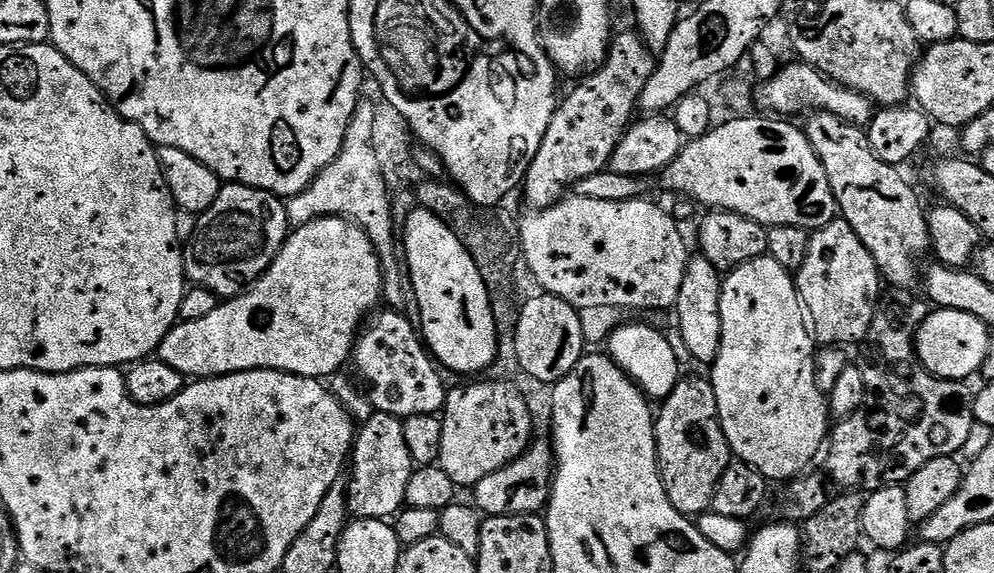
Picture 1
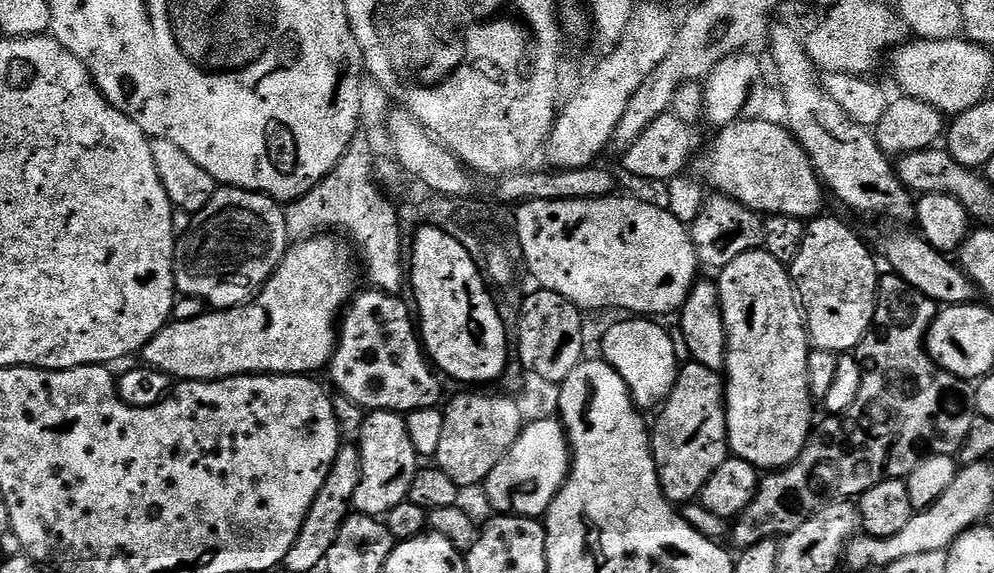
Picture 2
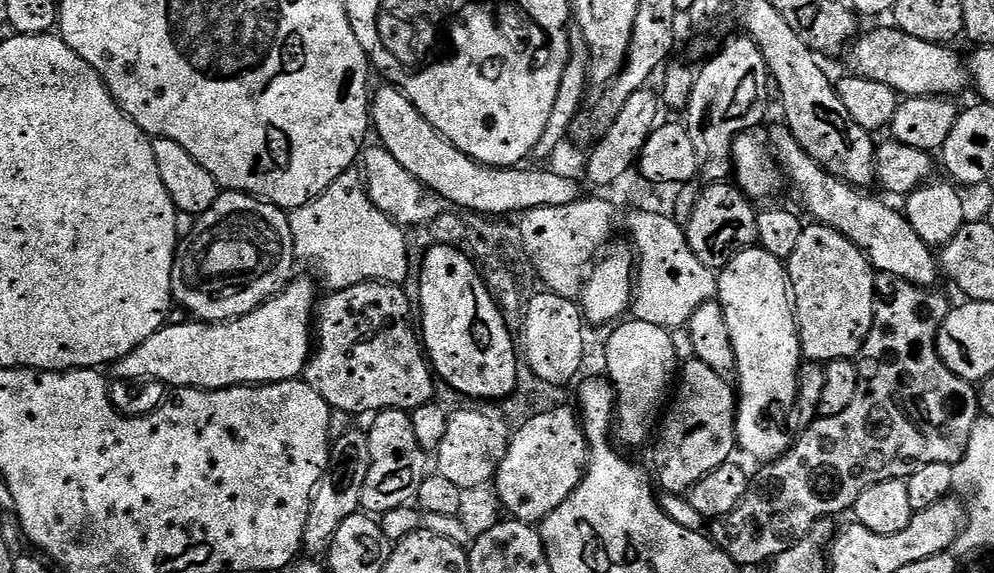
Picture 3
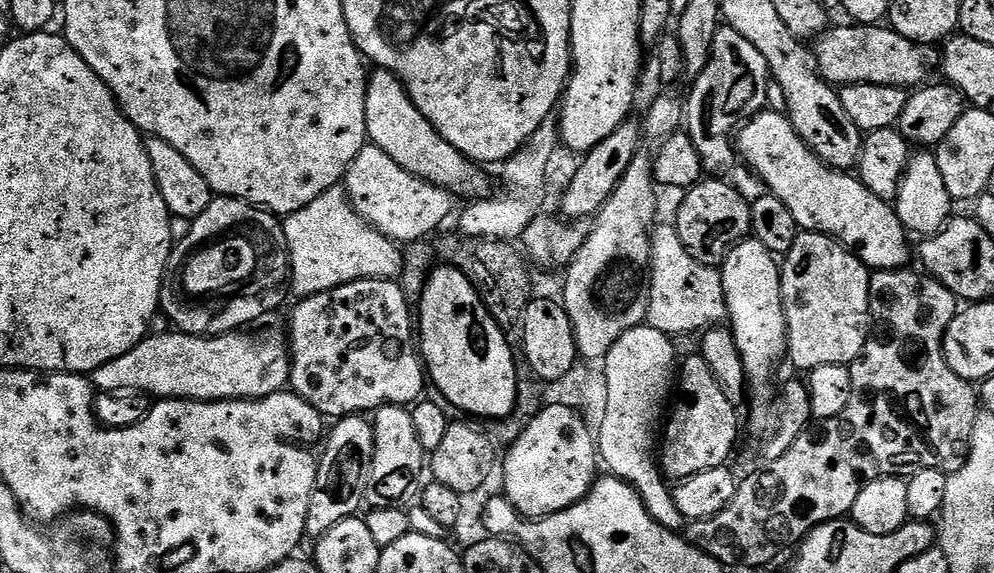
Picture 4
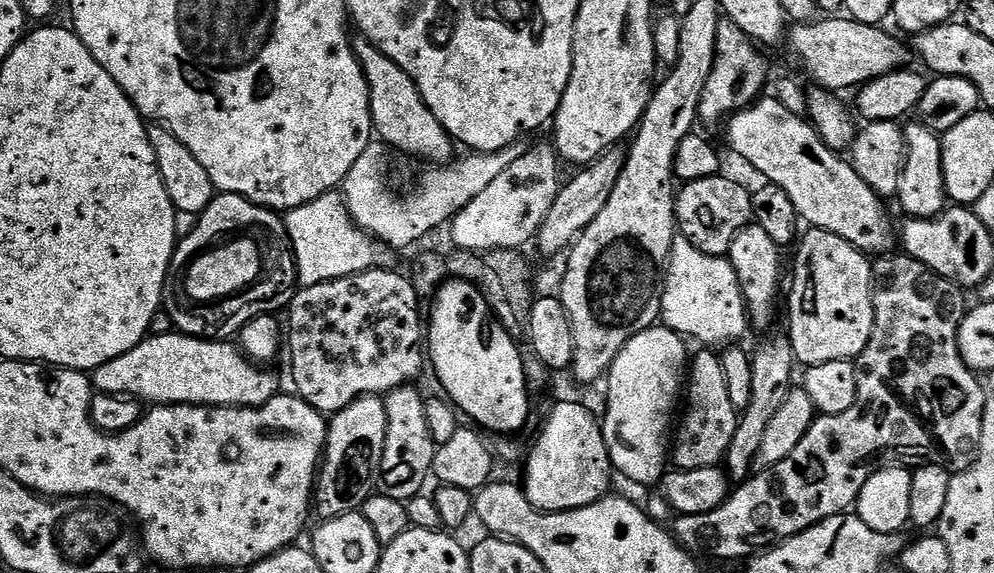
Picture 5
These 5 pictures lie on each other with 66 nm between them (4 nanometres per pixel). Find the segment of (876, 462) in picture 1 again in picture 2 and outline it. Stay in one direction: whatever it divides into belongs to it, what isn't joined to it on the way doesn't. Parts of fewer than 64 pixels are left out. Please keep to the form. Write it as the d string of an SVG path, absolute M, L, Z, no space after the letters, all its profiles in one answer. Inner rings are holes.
M881 275L872 325L864 341L854 350L862 370L862 390L858 394L858 402L854 402L854 406L840 416L828 416L821 424L819 421L800 457L786 468L769 471L761 479L754 502L741 516L736 517L730 528L730 540L732 536L740 550L800 531L801 526L829 503L830 498L859 498L883 480L904 480L911 472L918 470L926 458L955 457L963 449L972 424L978 418L976 398L969 381L951 376L945 368L939 368L932 361L926 341L937 311L936 301L914 290L914 286L907 284L902 277Z

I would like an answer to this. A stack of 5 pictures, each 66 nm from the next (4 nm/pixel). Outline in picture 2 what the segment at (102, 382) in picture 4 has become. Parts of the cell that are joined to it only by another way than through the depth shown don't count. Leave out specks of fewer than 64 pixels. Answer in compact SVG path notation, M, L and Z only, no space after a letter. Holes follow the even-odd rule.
M321 234L293 243L276 273L250 303L237 308L208 310L205 316L196 316L193 320L170 322L144 347L143 363L164 372L176 382L225 380L231 376L257 374L303 376L316 374L319 368L327 369L338 343L338 321L342 309L357 291L352 256L336 240L339 239L335 235Z

